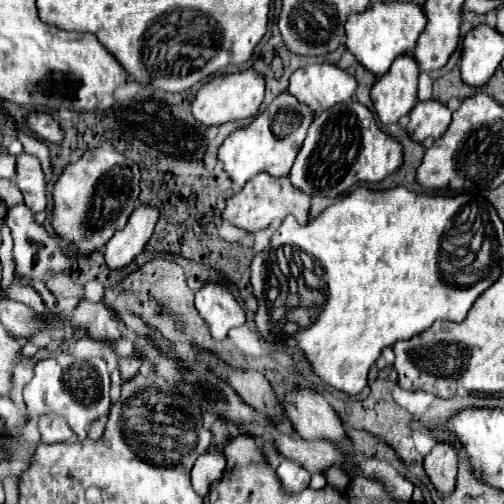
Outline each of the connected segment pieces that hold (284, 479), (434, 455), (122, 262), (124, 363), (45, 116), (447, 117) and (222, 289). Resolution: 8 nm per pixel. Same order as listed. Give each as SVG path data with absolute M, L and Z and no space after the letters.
M282 460L276 474L286 492L302 492L304 488L310 486L308 470L300 468L300 464L292 464L292 460Z
M438 442L424 458L424 468L442 496L448 496L456 486L458 452L450 442Z
M138 204L136 210L132 212L128 224L122 228L122 232L116 232L108 244L104 246L104 256L106 264L110 268L124 268L130 264L148 244L154 226L158 222L158 214L154 204Z
M132 354L132 356L120 356L120 372L122 372L122 380L128 380L128 376L132 378L134 372L138 372L138 368L142 366L142 358Z
M30 112L26 116L26 128L34 132L40 140L50 144L60 144L64 140L64 132L60 124L48 112Z
M432 98L418 102L412 108L406 130L414 140L424 142L428 136L440 138L448 130L450 120L452 120L452 110L444 102Z
M206 282L196 292L196 310L210 326L214 340L226 338L232 326L246 322L246 312L224 282Z

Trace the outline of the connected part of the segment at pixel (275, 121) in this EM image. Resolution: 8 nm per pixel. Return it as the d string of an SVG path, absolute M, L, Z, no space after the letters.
M284 90L248 126L238 128L224 140L224 144L218 150L218 160L224 164L224 170L238 186L244 186L258 172L286 176L296 160L296 152L300 150L300 144L304 142L304 136L308 134L312 120L314 120L312 108L306 108L306 104L300 104L296 96Z

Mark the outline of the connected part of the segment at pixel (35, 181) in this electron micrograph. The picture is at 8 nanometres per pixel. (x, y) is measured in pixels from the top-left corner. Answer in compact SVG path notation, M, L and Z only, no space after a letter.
M26 152L18 156L14 182L24 194L24 204L28 208L32 208L34 212L40 212L46 208L46 184L44 184L44 174L36 156L30 156Z

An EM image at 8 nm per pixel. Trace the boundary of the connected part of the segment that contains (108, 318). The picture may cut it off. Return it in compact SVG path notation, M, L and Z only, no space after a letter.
M82 300L70 312L70 328L72 332L84 330L84 334L94 342L116 342L122 338L122 322L120 316L108 308L102 300L90 302Z

